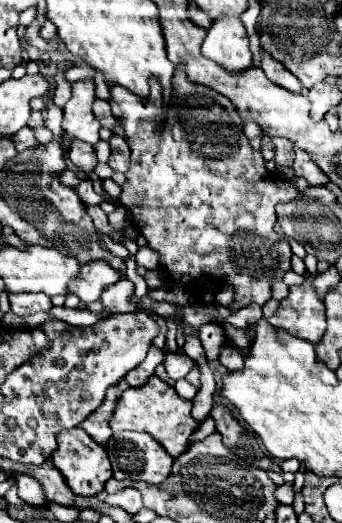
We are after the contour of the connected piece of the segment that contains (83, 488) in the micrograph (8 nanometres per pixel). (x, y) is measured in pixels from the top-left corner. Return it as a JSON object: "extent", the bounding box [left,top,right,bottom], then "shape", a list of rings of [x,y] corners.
{"extent":[52,426,112,496],"shape":[[[80,426],[70,428],[70,430],[60,430],[58,448],[56,448],[56,454],[52,454],[52,462],[64,476],[70,490],[78,496],[96,496],[98,492],[104,490],[106,480],[112,478],[106,450],[100,444],[92,442],[92,438],[88,438],[88,434],[84,434]]]}

